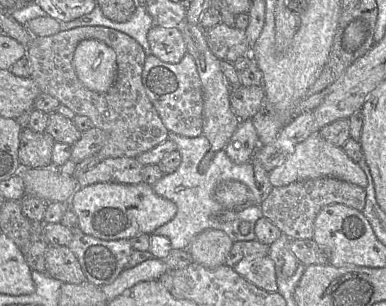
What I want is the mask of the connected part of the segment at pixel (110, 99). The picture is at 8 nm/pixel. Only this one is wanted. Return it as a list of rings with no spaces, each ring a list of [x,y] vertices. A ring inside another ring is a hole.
[[[84,26],[60,31],[55,35],[34,37],[27,46],[26,57],[31,67],[31,78],[40,91],[56,98],[60,104],[71,109],[76,115],[87,116],[94,127],[107,133],[107,141],[96,153],[100,161],[107,158],[137,157],[168,139],[169,131],[163,124],[158,112],[145,91],[142,72],[146,54],[142,46],[129,35],[115,29],[102,26]],[[86,39],[96,39],[104,42],[116,53],[117,77],[114,84],[106,92],[95,92],[86,88],[79,80],[73,67],[73,57],[77,45]]]

